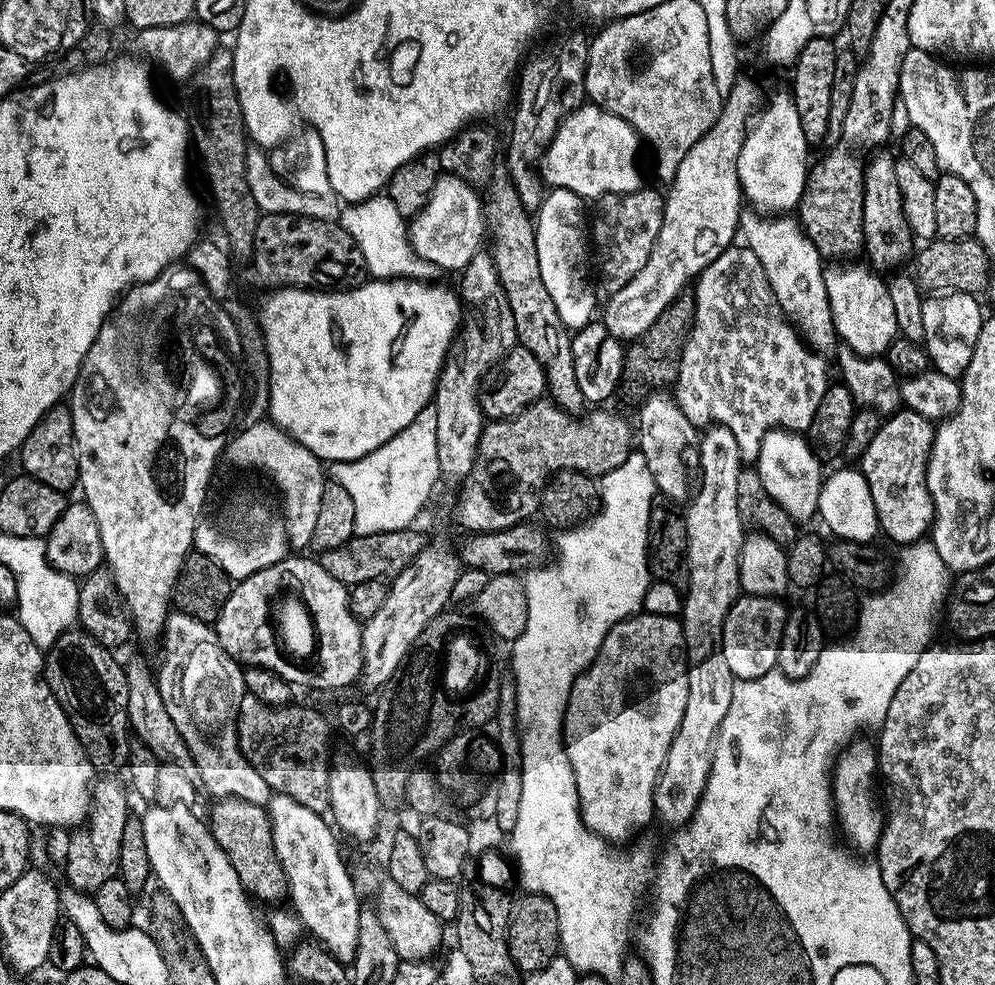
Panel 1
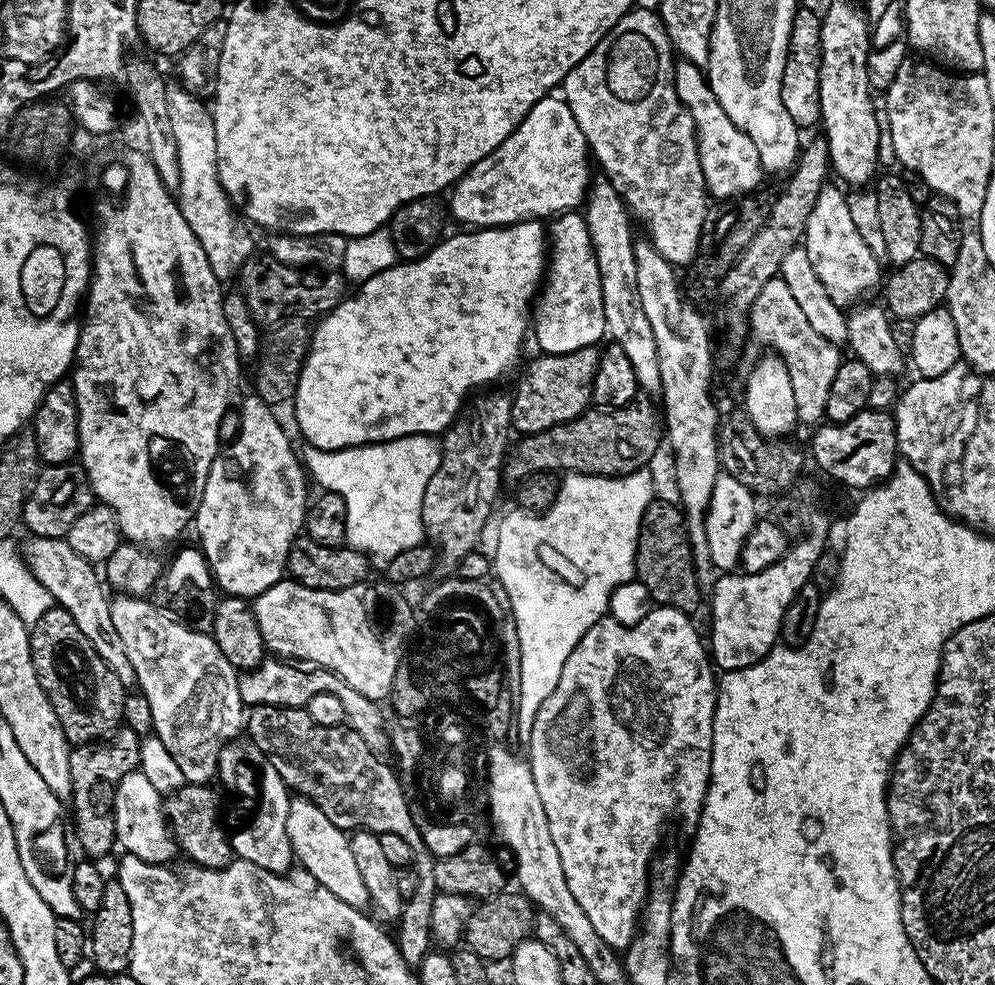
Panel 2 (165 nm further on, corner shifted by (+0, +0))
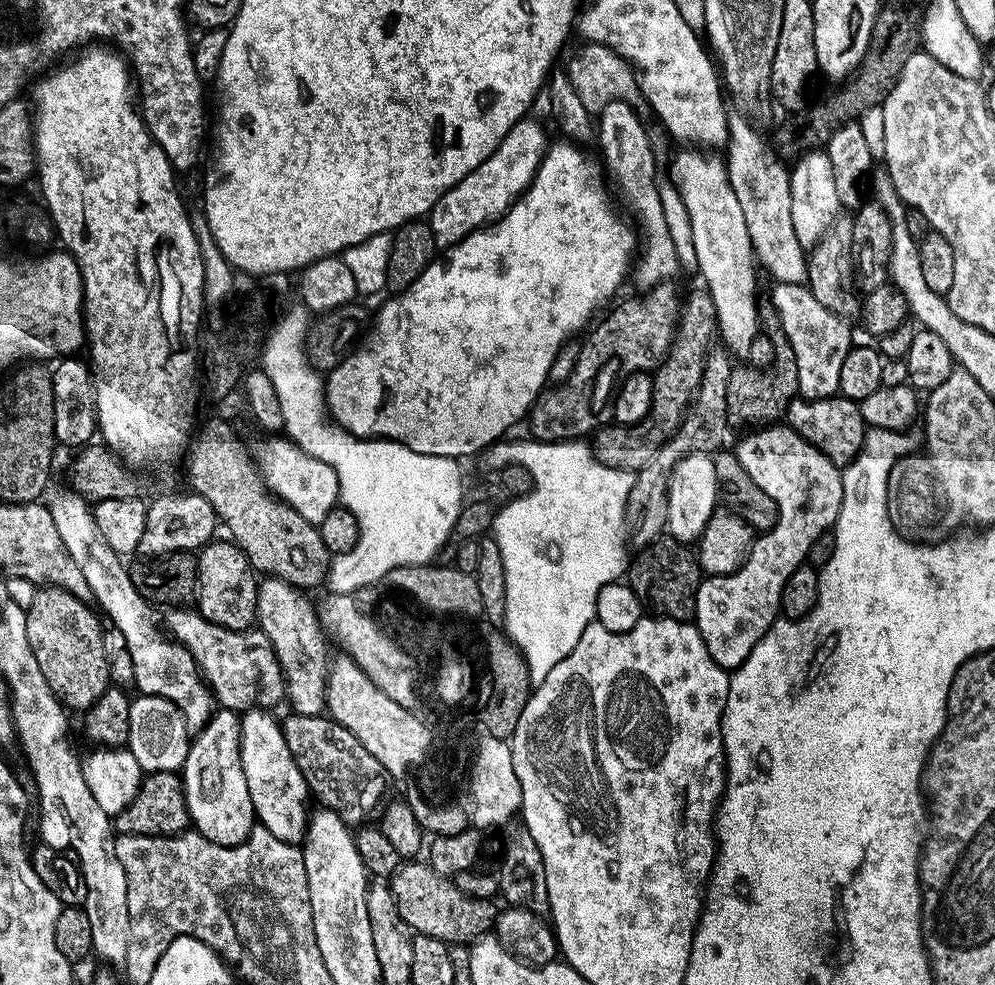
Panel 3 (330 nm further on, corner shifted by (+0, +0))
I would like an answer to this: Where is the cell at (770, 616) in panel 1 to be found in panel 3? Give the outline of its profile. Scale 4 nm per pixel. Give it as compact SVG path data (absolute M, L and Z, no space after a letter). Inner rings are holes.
M776 422L749 432L752 433L742 437L734 445L734 451L746 474L750 474L752 481L762 486L762 490L766 490L770 498L774 498L776 524L753 539L752 547L739 568L725 576L708 576L701 579L700 589L696 592L695 626L706 642L706 650L710 650L710 658L714 658L717 666L725 670L739 668L740 663L750 654L750 650L754 650L756 643L766 634L768 627L781 615L782 590L790 574L794 574L794 570L807 561L810 546L814 546L819 536L835 525L840 516L844 489L842 472L836 463L826 458L826 454L806 442L806 438L799 436L792 428Z

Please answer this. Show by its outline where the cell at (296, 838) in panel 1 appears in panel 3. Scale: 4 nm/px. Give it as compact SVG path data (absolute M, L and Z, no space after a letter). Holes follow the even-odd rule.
M223 707L213 711L204 729L195 733L194 739L188 745L188 757L182 769L182 787L191 827L210 842L218 846L234 846L241 844L252 833L257 818L254 806L250 802L246 774L242 774L240 716L235 711Z

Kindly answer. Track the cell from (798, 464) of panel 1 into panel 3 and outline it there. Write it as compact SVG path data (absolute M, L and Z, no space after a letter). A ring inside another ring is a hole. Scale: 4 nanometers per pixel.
M708 150L684 151L688 152L680 152L672 160L670 180L680 192L686 214L690 214L690 232L694 234L694 252L698 254L695 271L708 283L706 290L714 302L723 347L737 357L748 356L762 329L756 300L758 261L746 230L746 217L742 215L734 186L730 186L727 163Z

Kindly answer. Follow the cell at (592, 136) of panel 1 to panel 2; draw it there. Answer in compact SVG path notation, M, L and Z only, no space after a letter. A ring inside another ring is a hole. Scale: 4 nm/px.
M556 94L543 96L489 156L456 181L450 192L451 219L479 230L579 209L590 187L588 160L590 164L588 143L568 103Z

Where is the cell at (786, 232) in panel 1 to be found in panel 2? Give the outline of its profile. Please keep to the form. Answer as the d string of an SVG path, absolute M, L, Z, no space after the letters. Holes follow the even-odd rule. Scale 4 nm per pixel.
M685 58L681 59L676 66L676 93L694 118L698 162L702 162L702 174L709 197L713 201L723 202L755 193L759 189L756 187L760 179L766 176L758 158L758 146L754 146L747 134L730 122L718 98L714 98L714 90L710 90L705 69Z

